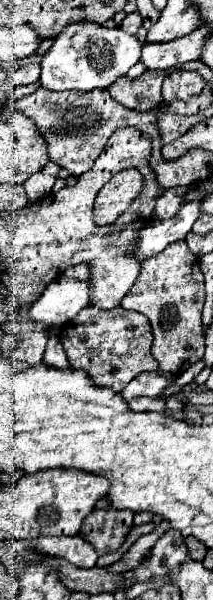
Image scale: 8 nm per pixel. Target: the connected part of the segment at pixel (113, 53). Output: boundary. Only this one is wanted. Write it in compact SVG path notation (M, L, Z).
M96 23L68 25L56 39L50 51L42 57L40 85L52 91L80 89L92 91L96 87L108 89L116 79L124 77L132 65L140 61L142 45L138 39L122 29L106 29Z

